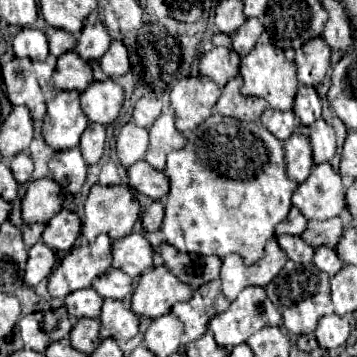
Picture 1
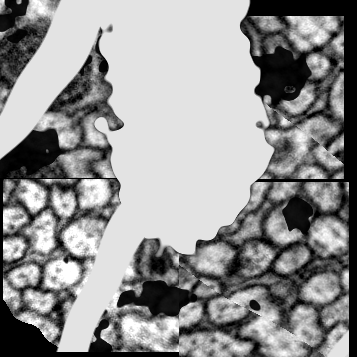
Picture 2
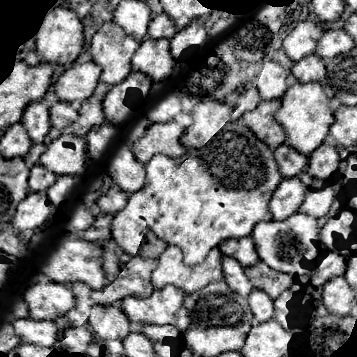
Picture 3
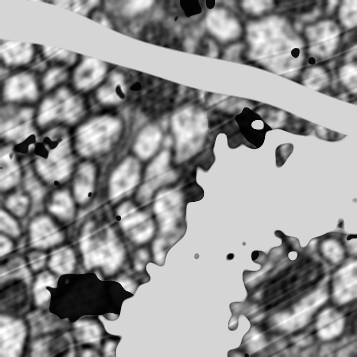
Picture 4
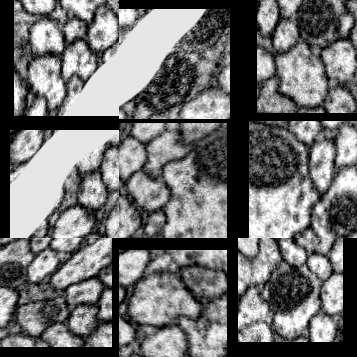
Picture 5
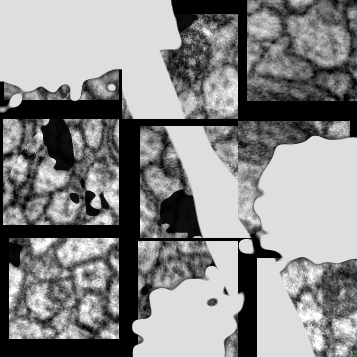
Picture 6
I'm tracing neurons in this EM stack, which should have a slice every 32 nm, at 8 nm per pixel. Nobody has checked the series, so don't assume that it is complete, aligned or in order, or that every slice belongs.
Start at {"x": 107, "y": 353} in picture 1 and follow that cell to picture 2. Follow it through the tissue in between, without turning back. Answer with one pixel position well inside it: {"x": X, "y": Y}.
{"x": 8, "y": 250}

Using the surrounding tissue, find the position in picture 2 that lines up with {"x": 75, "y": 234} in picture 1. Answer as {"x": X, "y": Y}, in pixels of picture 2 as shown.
{"x": 232, "y": 320}

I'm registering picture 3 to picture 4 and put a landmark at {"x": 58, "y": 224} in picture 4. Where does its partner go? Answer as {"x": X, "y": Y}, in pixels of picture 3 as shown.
{"x": 87, "y": 154}

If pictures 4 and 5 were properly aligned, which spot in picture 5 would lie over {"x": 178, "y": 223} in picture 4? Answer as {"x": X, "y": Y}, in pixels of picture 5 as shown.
{"x": 191, "y": 188}

